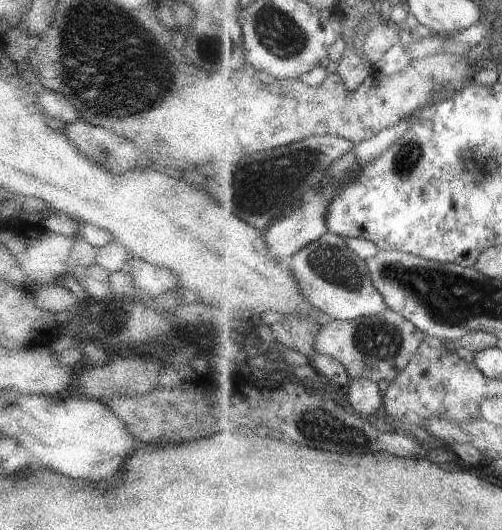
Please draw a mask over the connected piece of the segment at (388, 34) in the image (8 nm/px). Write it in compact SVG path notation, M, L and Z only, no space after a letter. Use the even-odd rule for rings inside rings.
M381 22L375 25L367 33L366 40L362 51L364 52L364 57L369 57L372 63L377 63L381 61L385 54L395 47L397 44L401 43L401 33L399 29L391 27L386 22Z

